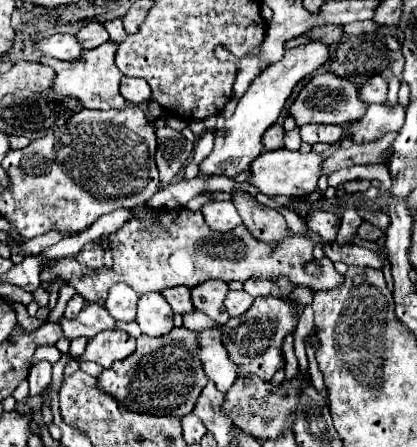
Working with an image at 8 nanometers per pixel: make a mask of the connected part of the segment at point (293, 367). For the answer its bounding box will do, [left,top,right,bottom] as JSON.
[283,334,299,378]

